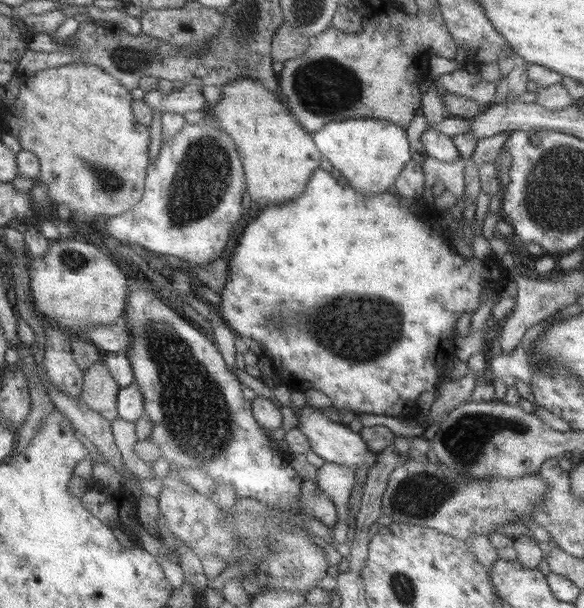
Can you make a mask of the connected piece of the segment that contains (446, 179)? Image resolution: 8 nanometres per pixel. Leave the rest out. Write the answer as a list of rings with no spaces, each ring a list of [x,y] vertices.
[[[427,155],[420,163],[424,174],[425,186],[433,186],[440,182],[444,190],[452,192],[458,202],[464,193],[464,170],[466,162],[461,157],[457,157],[451,162],[443,162]]]

